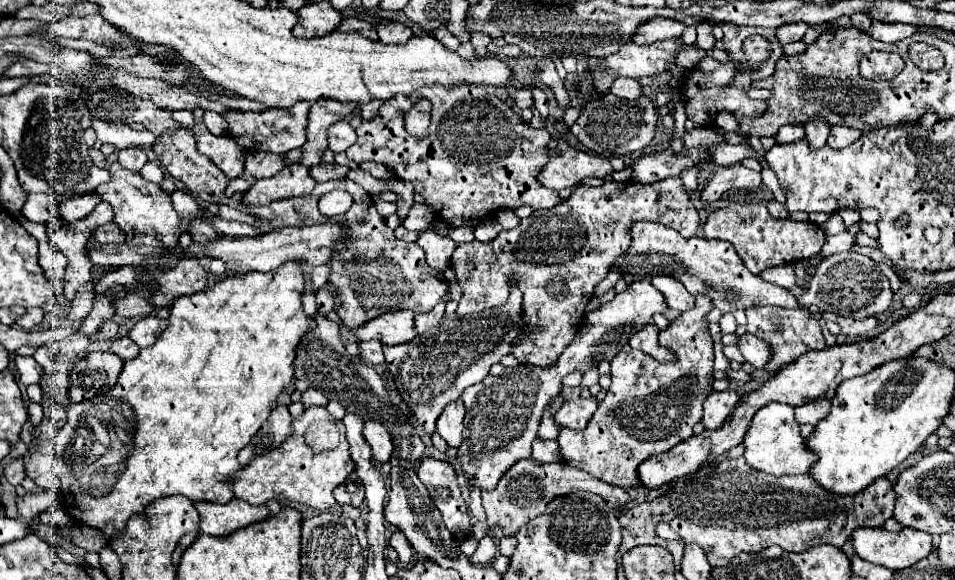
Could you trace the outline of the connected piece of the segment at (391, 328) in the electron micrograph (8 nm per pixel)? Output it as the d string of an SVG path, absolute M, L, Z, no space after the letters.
M398 310L382 314L366 322L358 332L358 340L380 340L382 344L404 344L416 338L414 330L414 312Z

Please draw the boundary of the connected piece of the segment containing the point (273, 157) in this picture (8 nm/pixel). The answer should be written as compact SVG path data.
M250 152L246 156L246 174L256 178L270 178L286 166L286 158L270 152Z

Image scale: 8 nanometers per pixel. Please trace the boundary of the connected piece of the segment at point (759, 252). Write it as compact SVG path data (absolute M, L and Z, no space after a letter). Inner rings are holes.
M730 202L728 208L716 210L708 216L704 224L704 236L714 240L726 240L740 254L744 266L760 274L766 268L792 264L796 260L804 260L814 256L824 244L824 232L812 222L796 222L796 220L778 220L770 216L768 208L762 202Z

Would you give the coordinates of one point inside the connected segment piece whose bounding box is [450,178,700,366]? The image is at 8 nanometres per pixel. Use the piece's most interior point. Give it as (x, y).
(557, 256)

